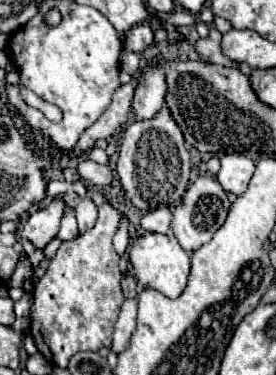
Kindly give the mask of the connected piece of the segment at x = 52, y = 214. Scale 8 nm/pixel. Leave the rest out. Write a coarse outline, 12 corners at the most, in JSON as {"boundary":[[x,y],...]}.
{"boundary":[[55,199],[35,211],[21,229],[21,239],[35,249],[59,233],[65,203]]}

